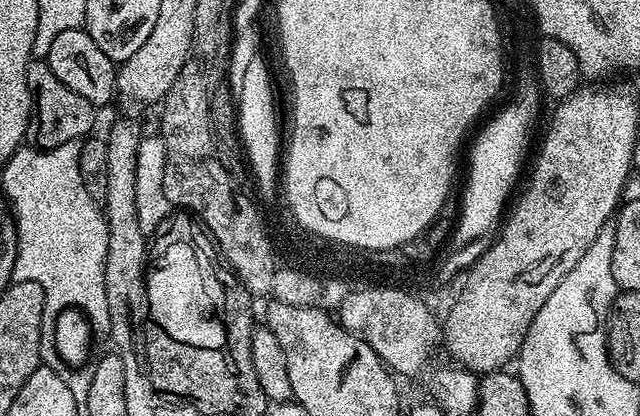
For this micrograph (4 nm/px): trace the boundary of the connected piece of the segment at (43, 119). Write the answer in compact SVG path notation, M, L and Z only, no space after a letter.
M34 58L27 65L27 89L31 104L29 131L31 139L33 135L32 142L38 148L48 149L64 143L75 143L94 134L93 126L97 123L98 112L87 101L87 97L79 97L79 93L67 89L67 85L63 85L63 81L51 73L44 58Z

